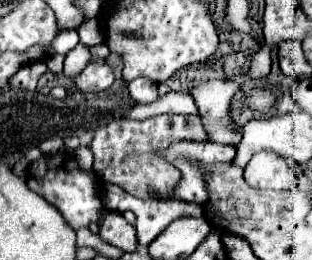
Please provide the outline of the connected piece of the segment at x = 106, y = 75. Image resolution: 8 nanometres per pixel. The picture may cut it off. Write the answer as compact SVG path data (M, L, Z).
M90 64L76 78L74 84L82 92L102 92L108 90L114 82L114 72L106 64Z

